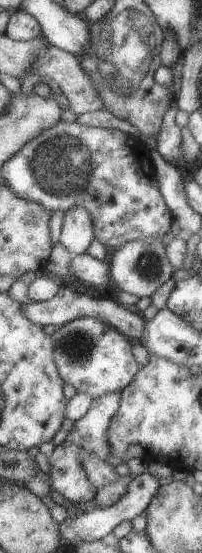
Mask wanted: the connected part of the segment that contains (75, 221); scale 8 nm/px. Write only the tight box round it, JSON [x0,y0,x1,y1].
[60,206,95,257]

